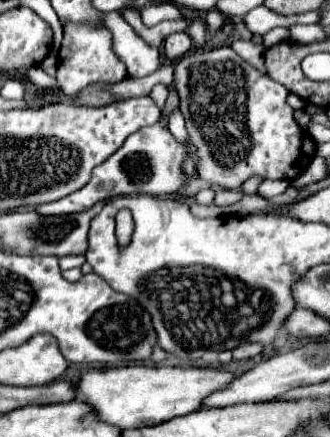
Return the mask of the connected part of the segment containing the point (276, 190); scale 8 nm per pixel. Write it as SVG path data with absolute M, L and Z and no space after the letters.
M265 179L260 184L260 188L258 188L258 194L266 199L270 199L285 192L289 185L290 182L287 180Z

